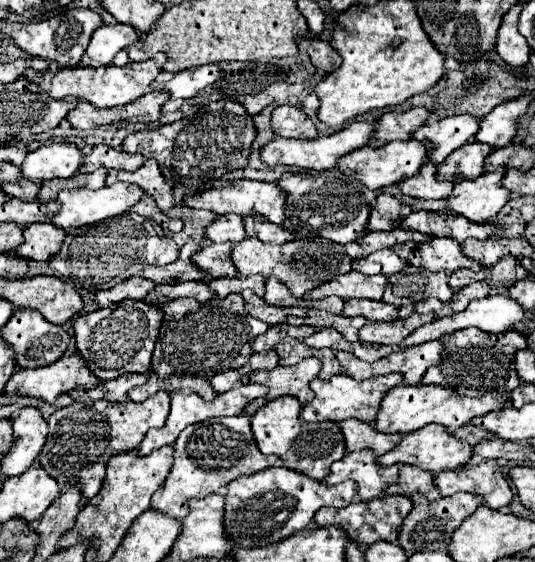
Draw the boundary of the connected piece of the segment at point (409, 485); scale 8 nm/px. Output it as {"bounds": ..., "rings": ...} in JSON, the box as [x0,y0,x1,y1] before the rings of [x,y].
{"bounds":[383,466,441,502],"rings":[[[401,466],[399,468],[399,482],[389,486],[389,488],[385,488],[383,496],[385,494],[391,494],[391,496],[411,496],[415,492],[423,494],[429,502],[441,498],[439,490],[433,484],[433,476],[429,472],[423,472],[421,468],[415,468],[415,466]]]}

